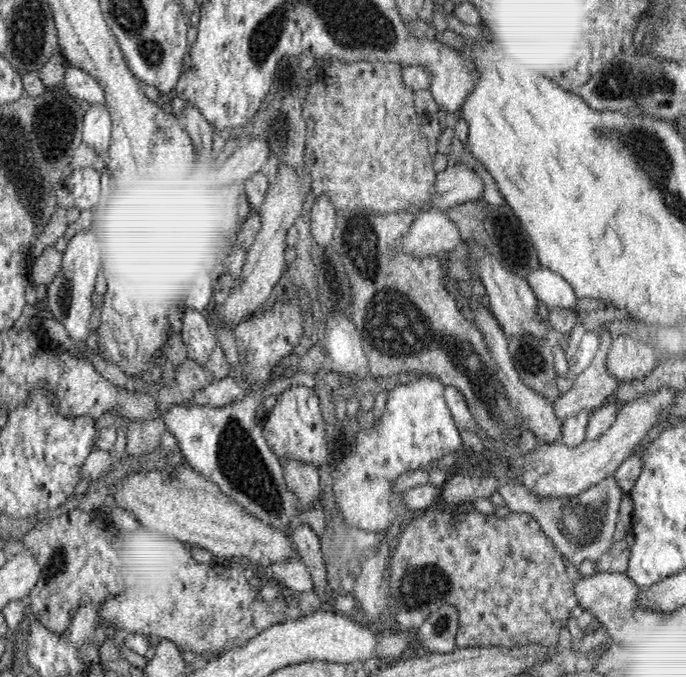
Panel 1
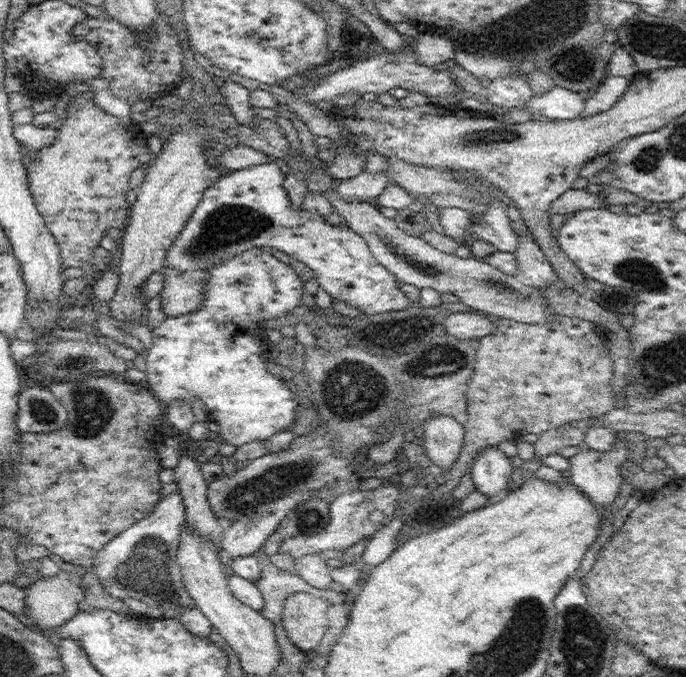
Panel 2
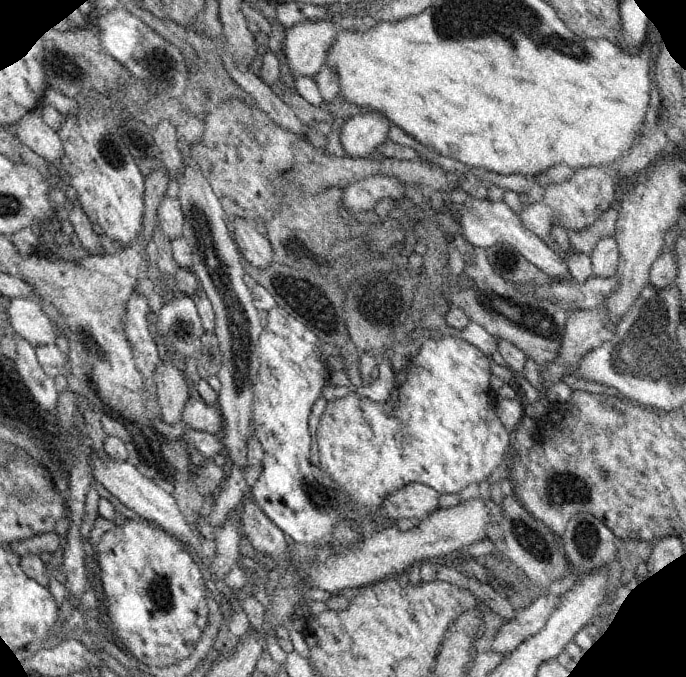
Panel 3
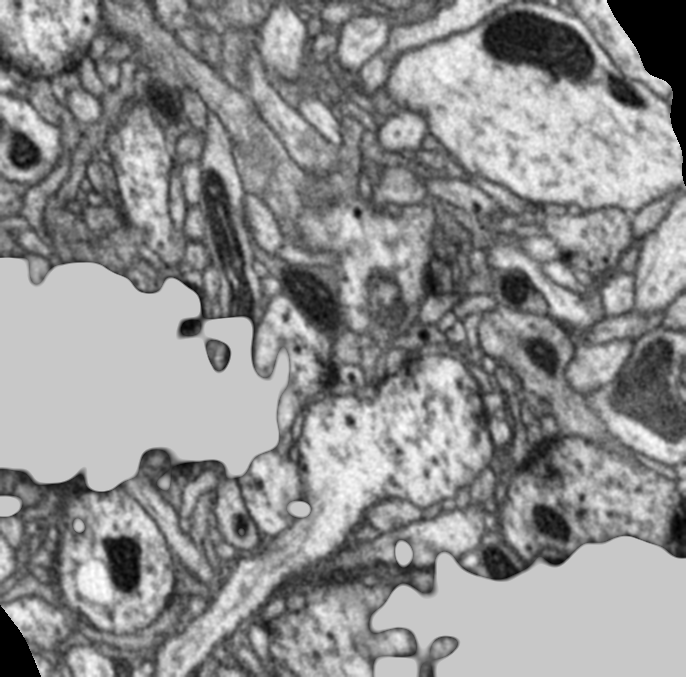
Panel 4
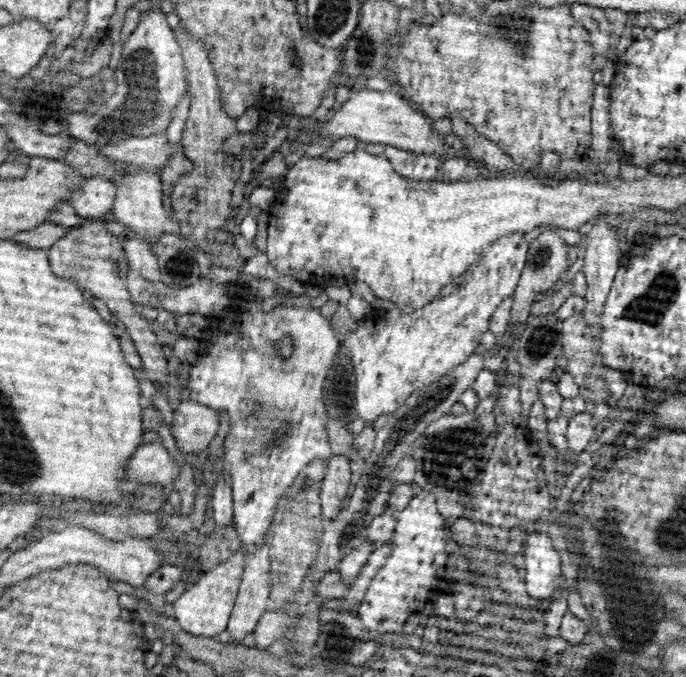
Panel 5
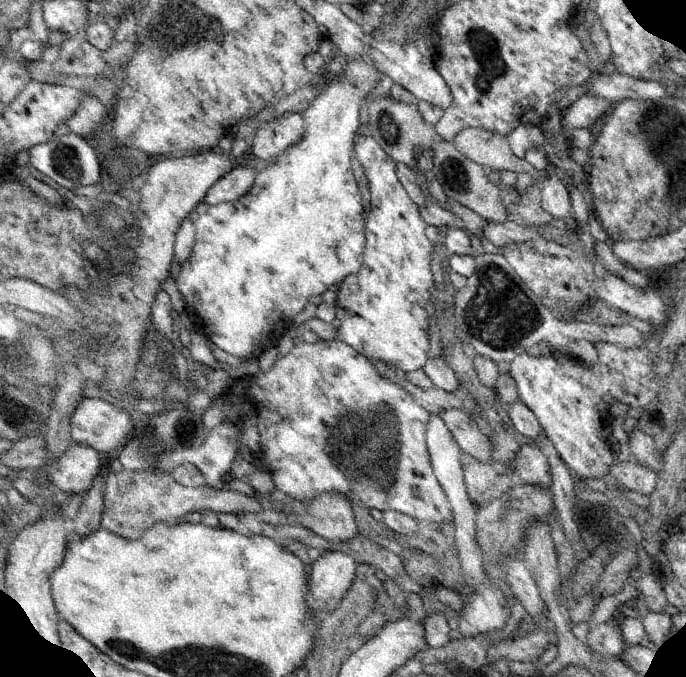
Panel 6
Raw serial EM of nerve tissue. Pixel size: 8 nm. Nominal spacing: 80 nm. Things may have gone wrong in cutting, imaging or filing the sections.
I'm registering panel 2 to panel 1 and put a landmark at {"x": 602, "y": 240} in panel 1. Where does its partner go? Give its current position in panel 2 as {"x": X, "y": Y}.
{"x": 425, "y": 603}

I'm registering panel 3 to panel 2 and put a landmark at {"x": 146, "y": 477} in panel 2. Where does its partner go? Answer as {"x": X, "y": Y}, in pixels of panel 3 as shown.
{"x": 573, "y": 409}

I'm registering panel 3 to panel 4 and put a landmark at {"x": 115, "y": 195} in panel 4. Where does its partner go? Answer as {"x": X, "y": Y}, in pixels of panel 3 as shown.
{"x": 96, "y": 230}

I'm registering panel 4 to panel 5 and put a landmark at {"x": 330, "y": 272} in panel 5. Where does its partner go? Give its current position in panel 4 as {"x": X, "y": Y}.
{"x": 395, "y": 383}

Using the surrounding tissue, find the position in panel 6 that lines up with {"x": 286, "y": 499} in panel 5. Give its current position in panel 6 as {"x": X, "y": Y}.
{"x": 443, "y": 476}

